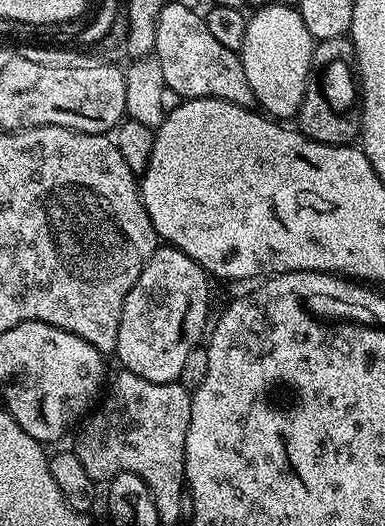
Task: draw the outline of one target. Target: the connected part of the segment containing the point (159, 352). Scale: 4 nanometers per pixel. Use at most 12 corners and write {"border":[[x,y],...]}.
{"border":[[156,247],[121,310],[114,355],[180,379],[209,328],[207,273]]}

